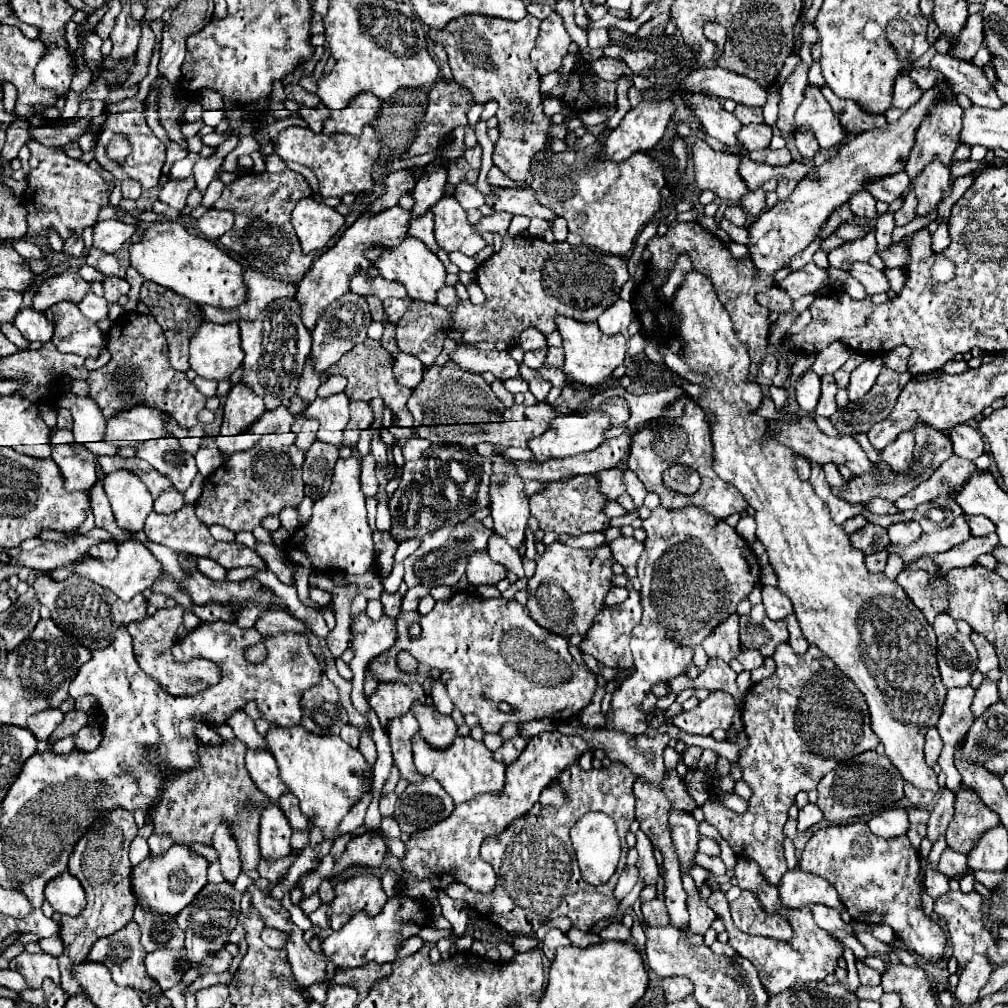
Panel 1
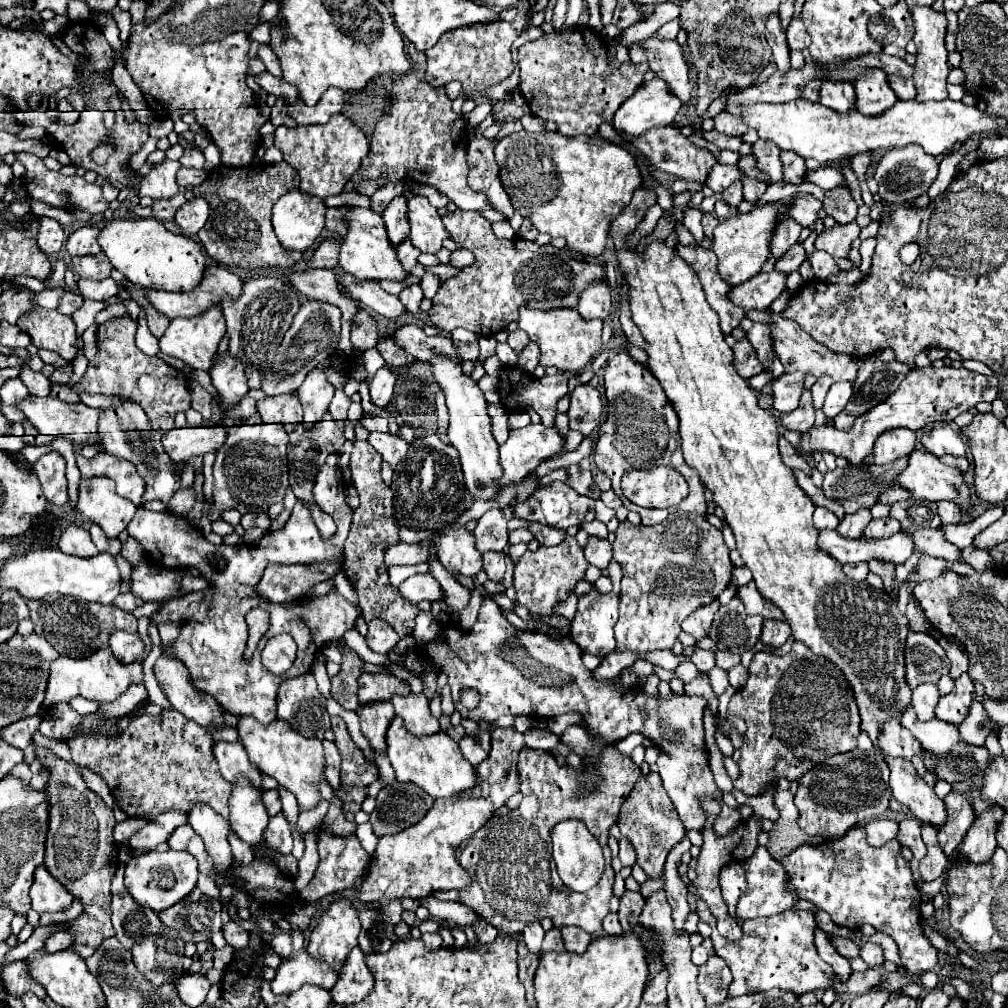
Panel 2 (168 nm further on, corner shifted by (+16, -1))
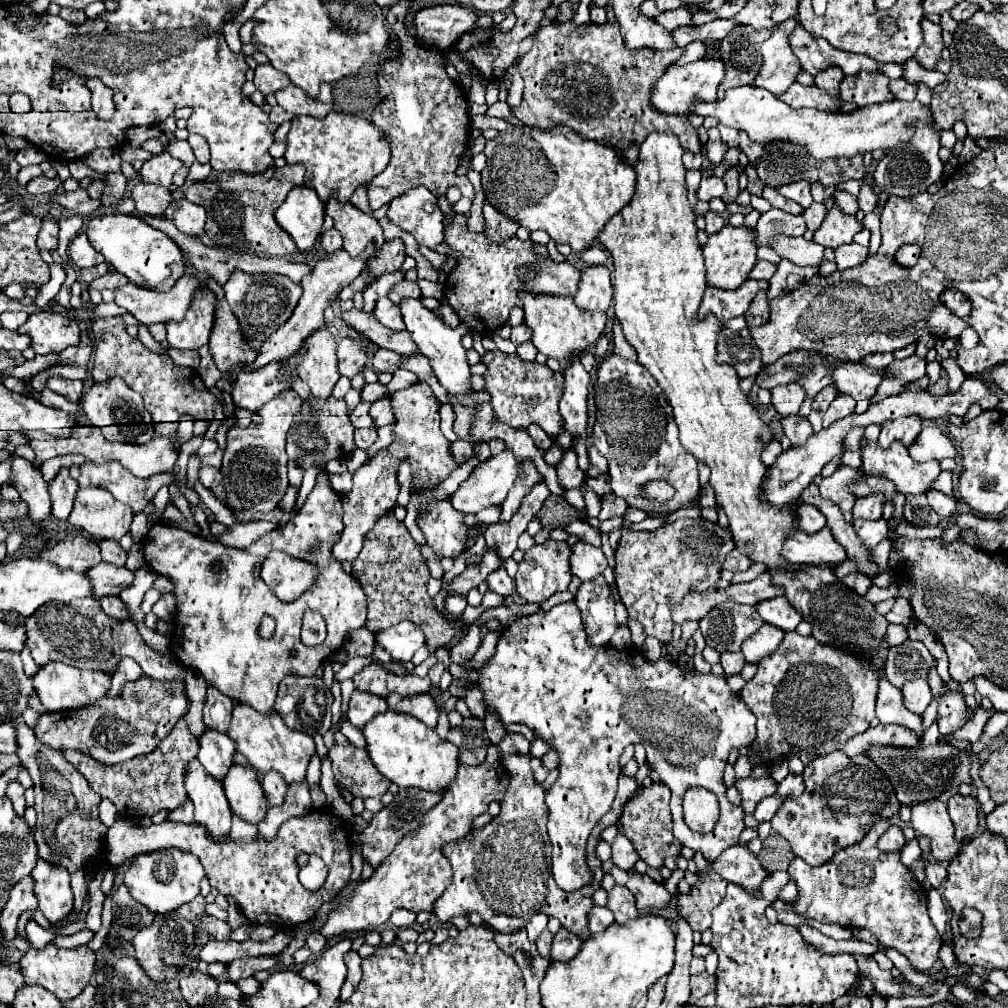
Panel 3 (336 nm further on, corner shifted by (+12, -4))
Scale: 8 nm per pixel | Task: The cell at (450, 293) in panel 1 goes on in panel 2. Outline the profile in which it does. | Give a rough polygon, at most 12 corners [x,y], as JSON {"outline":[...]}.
{"outline":[[420,285],[402,289],[398,297],[408,313],[418,313],[424,299]]}

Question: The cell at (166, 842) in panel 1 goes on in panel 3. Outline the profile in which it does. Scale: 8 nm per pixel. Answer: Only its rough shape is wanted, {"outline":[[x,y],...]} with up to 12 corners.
{"outline":[[192,800],[172,810],[168,820],[190,824],[194,820]]}

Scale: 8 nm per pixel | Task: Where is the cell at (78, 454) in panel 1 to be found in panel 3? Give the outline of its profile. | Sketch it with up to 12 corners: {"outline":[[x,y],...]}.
{"outline":[[62,468],[48,486],[52,514],[70,516],[78,482]]}

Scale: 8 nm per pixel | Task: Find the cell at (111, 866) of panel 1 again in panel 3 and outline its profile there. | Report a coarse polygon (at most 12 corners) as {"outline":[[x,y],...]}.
{"outline":[[16,718],[38,856],[104,862],[100,796]]}

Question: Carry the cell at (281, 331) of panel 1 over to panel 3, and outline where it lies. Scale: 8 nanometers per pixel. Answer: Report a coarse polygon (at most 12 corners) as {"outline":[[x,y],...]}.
{"outline":[[234,270],[224,284],[256,350],[290,318],[302,286]]}

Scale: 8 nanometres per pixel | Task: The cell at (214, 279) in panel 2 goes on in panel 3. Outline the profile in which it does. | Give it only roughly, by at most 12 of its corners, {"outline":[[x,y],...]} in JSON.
{"outline":[[182,276],[168,292],[128,282],[114,302],[146,326],[180,322],[200,282]]}

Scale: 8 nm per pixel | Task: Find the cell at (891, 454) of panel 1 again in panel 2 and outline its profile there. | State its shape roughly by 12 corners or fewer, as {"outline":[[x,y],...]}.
{"outline":[[886,431],[874,443],[876,465],[892,463],[916,443],[914,431]]}

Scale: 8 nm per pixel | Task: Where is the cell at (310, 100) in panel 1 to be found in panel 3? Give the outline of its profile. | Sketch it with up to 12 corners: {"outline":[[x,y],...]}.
{"outline":[[272,64],[256,66],[254,86],[274,94],[290,84]]}

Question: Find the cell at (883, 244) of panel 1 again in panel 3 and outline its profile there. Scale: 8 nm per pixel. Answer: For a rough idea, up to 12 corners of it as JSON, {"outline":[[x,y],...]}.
{"outline":[[862,184],[858,200],[864,214],[876,208],[878,194]]}

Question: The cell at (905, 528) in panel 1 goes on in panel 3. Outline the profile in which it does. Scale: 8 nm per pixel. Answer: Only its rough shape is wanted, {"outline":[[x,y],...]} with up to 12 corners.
{"outline":[[852,520],[864,548],[874,548],[888,534],[888,522]]}

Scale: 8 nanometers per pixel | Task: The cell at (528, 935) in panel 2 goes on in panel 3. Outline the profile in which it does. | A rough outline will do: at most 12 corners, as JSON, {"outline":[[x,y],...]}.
{"outline":[[542,912],[534,914],[526,924],[528,938],[536,936],[546,928],[548,916]]}

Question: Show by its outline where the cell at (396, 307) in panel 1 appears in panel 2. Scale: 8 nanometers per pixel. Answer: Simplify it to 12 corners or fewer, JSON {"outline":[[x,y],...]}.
{"outline":[[358,311],[352,345],[366,351],[378,341],[378,319]]}

